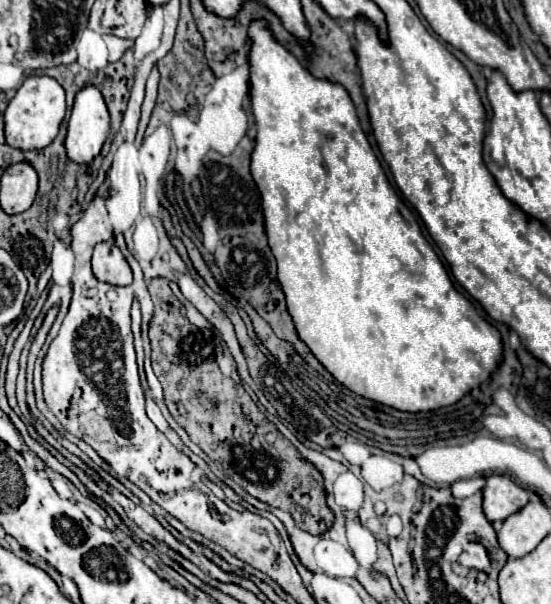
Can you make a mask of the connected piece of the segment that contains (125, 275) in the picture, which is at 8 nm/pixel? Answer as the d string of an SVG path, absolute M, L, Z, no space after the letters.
M103 241L95 245L91 265L93 265L93 275L99 281L111 285L129 285L133 281L131 267L115 243Z

